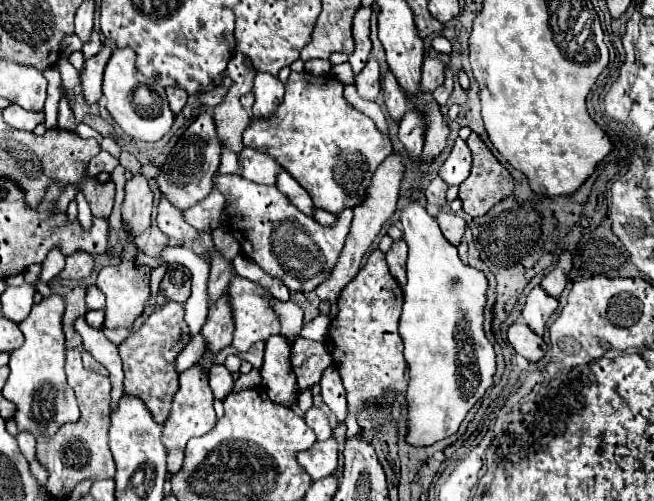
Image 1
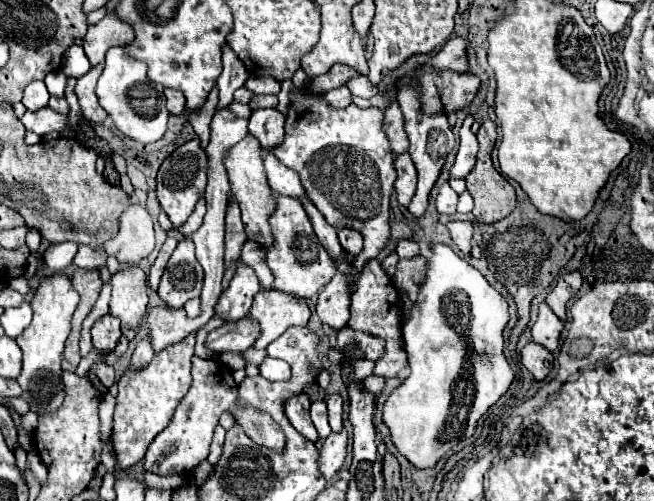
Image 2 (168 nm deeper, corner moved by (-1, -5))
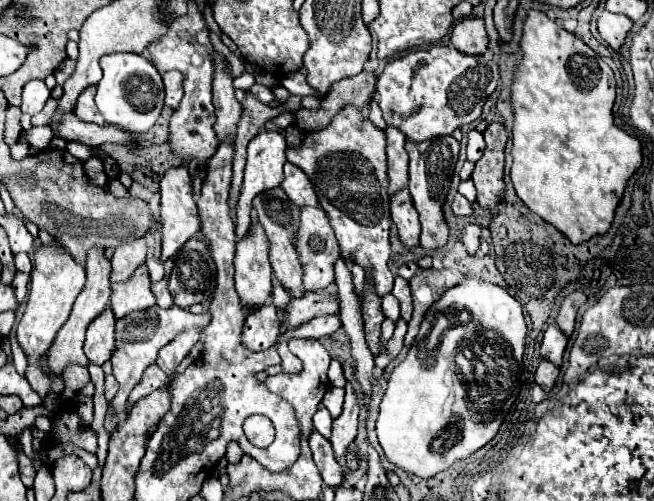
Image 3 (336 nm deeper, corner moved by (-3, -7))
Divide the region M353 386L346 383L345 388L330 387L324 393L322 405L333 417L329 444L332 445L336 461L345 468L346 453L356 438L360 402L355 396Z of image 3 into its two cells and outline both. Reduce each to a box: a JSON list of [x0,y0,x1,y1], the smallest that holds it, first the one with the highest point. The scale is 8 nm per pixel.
[[329,383,360,468],[322,387,345,418]]

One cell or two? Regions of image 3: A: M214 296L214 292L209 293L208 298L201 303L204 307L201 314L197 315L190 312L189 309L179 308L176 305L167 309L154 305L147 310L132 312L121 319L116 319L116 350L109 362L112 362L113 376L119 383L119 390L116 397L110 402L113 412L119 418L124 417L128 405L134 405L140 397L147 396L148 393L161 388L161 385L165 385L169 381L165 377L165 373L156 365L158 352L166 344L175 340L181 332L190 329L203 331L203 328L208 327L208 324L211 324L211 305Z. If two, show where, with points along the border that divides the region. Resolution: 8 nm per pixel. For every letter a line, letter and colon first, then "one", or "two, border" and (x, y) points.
A: two, border (155, 363), (152, 363), (142, 373), (140, 379), (129, 391), (126, 401), (128, 404)

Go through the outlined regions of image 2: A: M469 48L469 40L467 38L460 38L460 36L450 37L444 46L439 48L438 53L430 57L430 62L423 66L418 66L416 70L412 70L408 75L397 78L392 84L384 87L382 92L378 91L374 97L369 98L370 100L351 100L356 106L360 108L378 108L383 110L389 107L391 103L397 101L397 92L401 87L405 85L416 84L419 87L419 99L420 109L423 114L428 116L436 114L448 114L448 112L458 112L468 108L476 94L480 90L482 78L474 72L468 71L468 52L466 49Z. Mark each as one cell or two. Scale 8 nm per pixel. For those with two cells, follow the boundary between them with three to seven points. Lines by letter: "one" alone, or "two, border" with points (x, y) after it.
A: two, border (428, 63), (435, 68), (449, 68), (458, 72), (467, 71)

